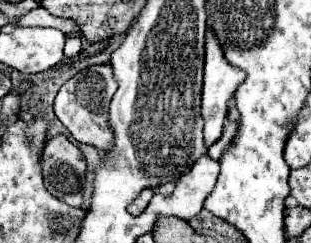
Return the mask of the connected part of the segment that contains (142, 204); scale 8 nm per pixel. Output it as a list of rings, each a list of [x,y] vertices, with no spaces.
[[[145,189],[145,191],[141,193],[141,197],[137,197],[137,199],[127,207],[129,213],[131,213],[131,215],[141,215],[141,213],[145,211],[145,207],[147,207],[151,195],[153,195],[153,191],[151,191],[151,189]]]

